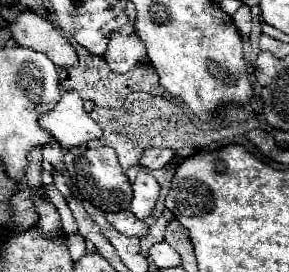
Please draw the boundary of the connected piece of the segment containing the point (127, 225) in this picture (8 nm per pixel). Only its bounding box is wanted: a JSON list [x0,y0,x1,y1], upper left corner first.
[107,211,149,237]

